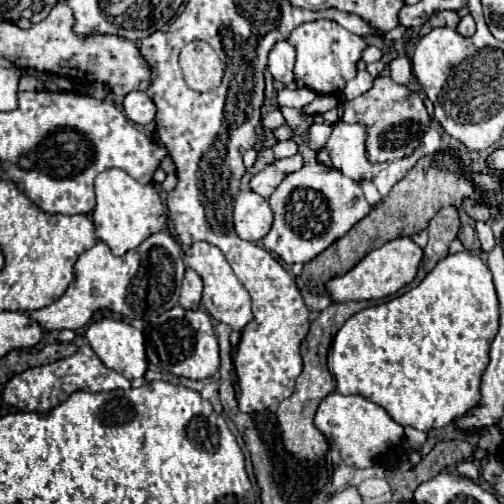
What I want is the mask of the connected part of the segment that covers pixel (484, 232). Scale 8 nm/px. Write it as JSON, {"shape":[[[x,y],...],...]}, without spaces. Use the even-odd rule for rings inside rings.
{"shape":[[[477,222],[477,236],[479,236],[479,242],[481,242],[481,248],[485,252],[489,252],[493,248],[493,232],[489,228],[489,222]]]}

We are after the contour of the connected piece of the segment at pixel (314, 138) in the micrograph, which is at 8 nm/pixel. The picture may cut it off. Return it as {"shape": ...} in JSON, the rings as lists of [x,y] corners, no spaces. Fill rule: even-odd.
{"shape":[[[313,124],[309,128],[309,146],[313,150],[319,150],[327,144],[327,138],[331,134],[331,126],[325,126],[325,124]]]}

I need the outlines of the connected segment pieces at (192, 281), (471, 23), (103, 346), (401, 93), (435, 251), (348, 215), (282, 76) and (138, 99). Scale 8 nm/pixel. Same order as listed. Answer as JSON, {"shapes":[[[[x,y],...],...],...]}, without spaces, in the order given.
{"shapes":[[[[187,268],[183,286],[181,286],[181,300],[179,300],[181,306],[185,310],[197,310],[199,302],[201,302],[201,290],[203,290],[203,282],[201,282],[199,274],[195,274],[195,270]]],[[[467,14],[467,16],[461,18],[461,22],[459,22],[459,26],[457,26],[457,32],[463,34],[465,38],[469,38],[471,34],[475,34],[475,20],[473,20],[471,14]]],[[[101,318],[87,328],[85,338],[107,368],[123,374],[129,380],[145,374],[147,356],[141,330],[123,320]]],[[[377,76],[375,84],[369,92],[359,98],[347,102],[347,110],[343,122],[363,122],[367,124],[367,158],[371,162],[391,162],[395,158],[409,156],[415,148],[419,148],[423,134],[429,128],[429,114],[425,110],[423,100],[411,92],[407,86],[401,86],[391,80],[391,76]]],[[[441,208],[435,218],[429,222],[429,242],[425,246],[423,260],[427,260],[427,272],[437,264],[437,260],[445,258],[449,254],[451,240],[457,238],[459,230],[459,214],[457,208]]],[[[311,158],[301,170],[289,174],[277,186],[269,198],[269,206],[275,220],[269,234],[263,238],[263,246],[265,250],[275,252],[285,264],[313,260],[335,240],[345,236],[353,224],[365,218],[371,210],[361,184],[343,176],[339,170],[327,170]]],[[[287,40],[277,42],[271,48],[269,62],[267,62],[267,68],[269,68],[271,76],[277,82],[291,84],[293,82],[293,64],[295,64],[295,50],[293,50],[293,46]]],[[[137,90],[137,92],[129,92],[129,94],[125,96],[123,110],[125,110],[125,116],[127,116],[131,122],[135,122],[135,124],[139,124],[139,126],[145,126],[145,124],[153,122],[155,112],[157,112],[157,106],[153,104],[153,100],[151,100],[145,92]]]]}

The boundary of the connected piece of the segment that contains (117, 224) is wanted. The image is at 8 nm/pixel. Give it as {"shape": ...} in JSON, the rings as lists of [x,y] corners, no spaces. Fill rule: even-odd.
{"shape":[[[119,168],[101,172],[95,178],[97,206],[93,210],[95,234],[103,240],[115,256],[123,256],[127,250],[137,248],[145,238],[159,232],[165,226],[165,206],[153,188],[153,184],[141,184]]]}

